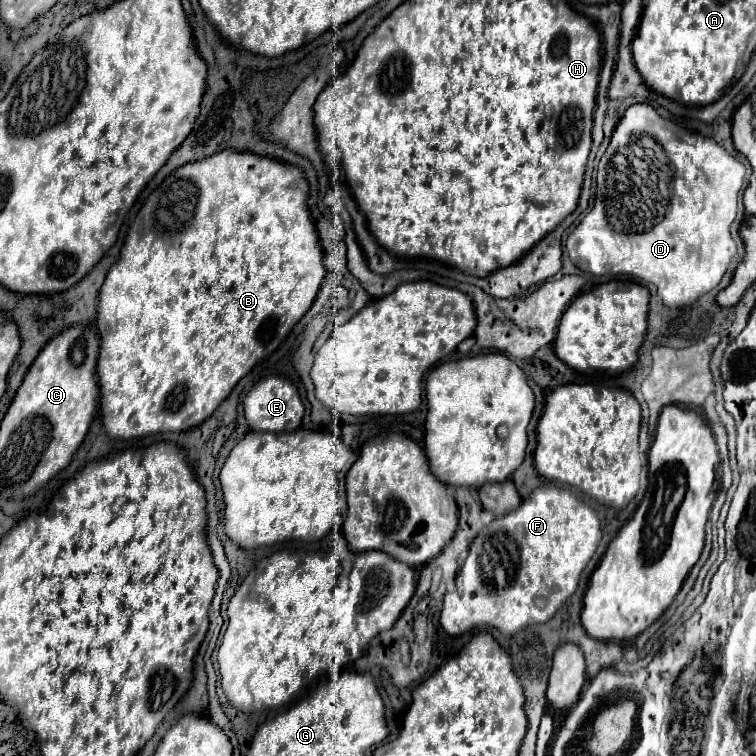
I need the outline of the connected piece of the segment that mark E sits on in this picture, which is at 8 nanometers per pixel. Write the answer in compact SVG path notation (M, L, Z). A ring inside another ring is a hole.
M268 376L254 384L254 388L244 398L244 414L248 420L248 426L252 430L264 430L264 432L290 432L296 430L304 416L304 404L300 400L300 394L296 386L290 380L284 380L280 376Z

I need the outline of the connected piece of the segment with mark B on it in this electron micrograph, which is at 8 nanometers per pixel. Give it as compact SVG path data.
M224 150L204 160L180 166L148 196L146 204L140 208L134 224L130 226L128 238L120 252L120 260L108 270L98 296L96 322L100 332L100 354L96 374L100 384L102 424L110 438L130 440L158 432L184 432L194 426L200 426L214 414L220 402L228 398L238 380L284 342L294 324L310 310L326 276L318 232L310 220L306 198L308 188L300 170L266 156L236 150Z

